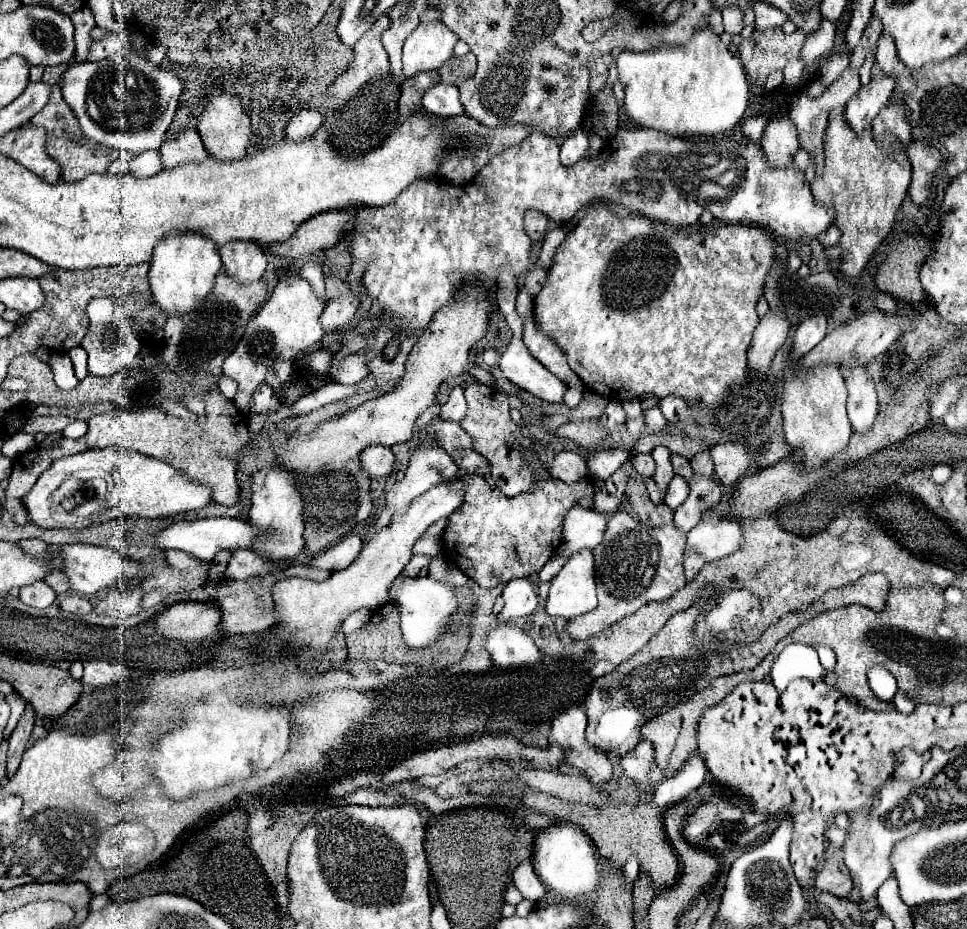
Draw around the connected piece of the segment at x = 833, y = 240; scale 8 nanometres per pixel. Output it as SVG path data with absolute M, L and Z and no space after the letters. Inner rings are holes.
M831 226L825 234L821 234L821 236L817 236L817 240L827 248L827 246L835 246L837 242L839 242L839 238L841 238L841 232L839 232L839 228L837 226Z

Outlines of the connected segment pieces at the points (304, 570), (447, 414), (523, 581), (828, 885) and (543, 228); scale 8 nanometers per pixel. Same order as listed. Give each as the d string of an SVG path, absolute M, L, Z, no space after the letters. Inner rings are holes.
M302 565L290 566L286 568L286 574L287 572L288 577L300 577L318 582L327 579L331 575L329 571Z
M455 386L445 404L445 410L441 410L439 416L451 422L461 422L465 418L465 408L467 408L467 402L463 396L463 386Z
M515 578L505 584L503 610L497 614L499 622L511 622L521 616L529 616L537 608L537 590L533 578Z
M829 860L823 864L821 872L817 874L815 888L845 898L851 892L851 878L839 870L837 860Z
M527 210L525 212L525 230L533 242L541 242L549 226L549 216L539 210Z

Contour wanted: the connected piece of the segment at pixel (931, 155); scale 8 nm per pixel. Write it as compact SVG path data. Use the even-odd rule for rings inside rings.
M911 142L905 152L907 152L907 158L913 168L909 196L915 204L923 206L929 200L929 194L931 194L929 188L931 188L931 182L933 182L937 168L943 162L943 156L937 148L921 144L921 142Z

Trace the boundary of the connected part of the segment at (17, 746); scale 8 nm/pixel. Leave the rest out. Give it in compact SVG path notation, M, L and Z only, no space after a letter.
M25 708L25 714L21 716L21 720L17 722L15 730L11 732L11 738L9 738L9 750L7 750L7 778L11 778L17 768L19 768L19 762L21 762L21 756L25 752L25 746L27 746L27 740L31 736L31 730L33 730L33 724L35 724L35 712L33 708Z

